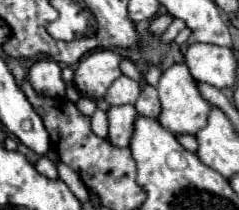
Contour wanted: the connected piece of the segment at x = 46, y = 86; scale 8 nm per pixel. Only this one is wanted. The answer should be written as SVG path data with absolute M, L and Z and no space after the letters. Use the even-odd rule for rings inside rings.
M39 59L29 69L29 81L39 95L47 97L65 97L65 83L61 79L61 67L57 61Z

